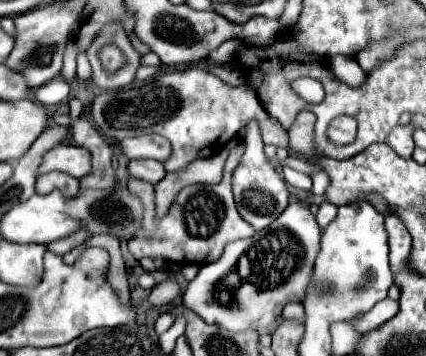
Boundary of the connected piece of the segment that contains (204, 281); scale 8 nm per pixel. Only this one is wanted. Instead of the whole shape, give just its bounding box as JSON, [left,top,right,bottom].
[183,201,321,331]

